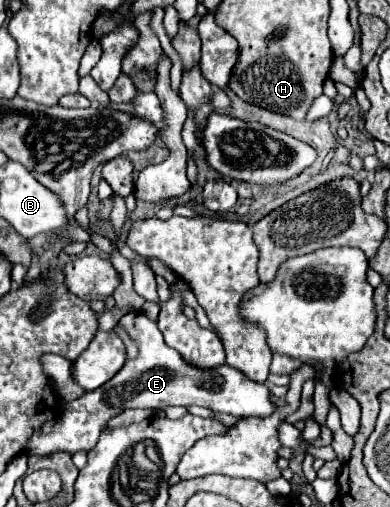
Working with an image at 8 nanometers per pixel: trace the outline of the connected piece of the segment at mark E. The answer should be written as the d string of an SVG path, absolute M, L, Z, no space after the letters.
M126 313L118 321L118 327L122 327L128 333L128 337L136 343L138 357L126 359L124 367L100 389L84 393L82 397L64 403L56 419L50 425L46 423L40 429L36 429L34 435L28 439L28 455L48 455L54 451L74 453L80 449L90 451L100 437L102 425L106 425L110 417L122 413L124 409L164 409L168 405L202 405L212 411L222 411L234 417L268 417L276 411L270 389L264 383L248 379L244 373L230 365L202 369L184 361L176 349L164 343L156 321L148 321L142 313Z

